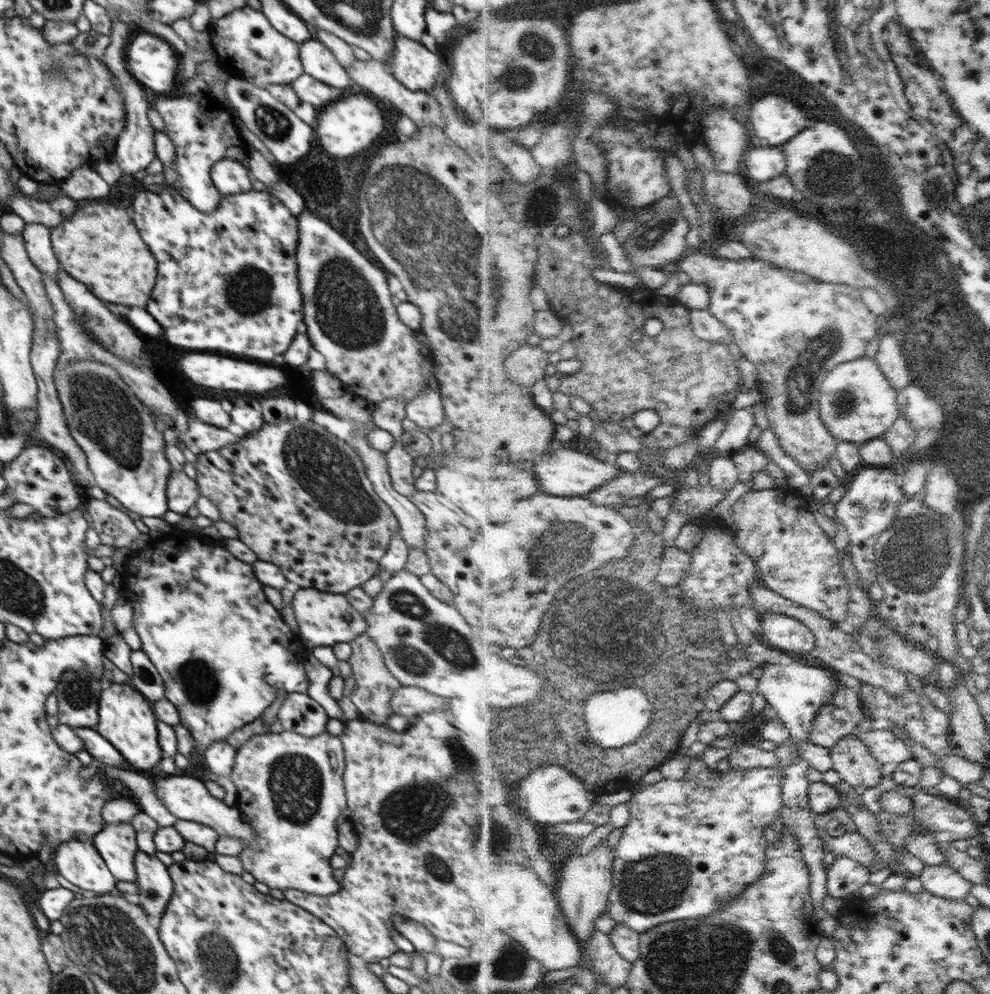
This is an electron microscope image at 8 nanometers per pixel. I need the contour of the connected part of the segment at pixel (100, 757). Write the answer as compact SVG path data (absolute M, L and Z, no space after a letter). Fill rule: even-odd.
M76 728L73 730L83 741L85 750L92 755L94 760L120 769L125 766L126 761L120 755L120 752L94 728Z

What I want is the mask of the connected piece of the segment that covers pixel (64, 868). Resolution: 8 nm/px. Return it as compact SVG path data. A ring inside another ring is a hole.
M90 840L64 841L52 852L52 857L57 873L74 886L98 894L115 890L117 880Z

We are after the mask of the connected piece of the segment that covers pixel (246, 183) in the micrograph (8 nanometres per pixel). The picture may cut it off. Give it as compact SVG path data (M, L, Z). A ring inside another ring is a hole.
M222 159L212 165L210 180L224 195L251 191L252 177L246 163Z

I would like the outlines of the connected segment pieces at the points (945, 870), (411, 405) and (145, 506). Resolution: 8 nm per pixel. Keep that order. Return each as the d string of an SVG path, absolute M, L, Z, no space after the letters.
M947 862L940 866L924 866L921 880L926 891L946 900L964 899L973 885Z
M427 387L420 396L406 402L406 418L417 424L418 428L434 428L446 421L441 395Z
M94 360L68 362L64 364L64 368L55 370L53 383L63 406L70 435L86 453L88 467L94 476L94 485L116 498L122 507L128 508L130 512L141 517L163 518L165 512L169 510L166 488L172 469L164 452L167 433L156 428L155 418L154 420L150 418L148 408L140 404L140 400L132 394L132 390L118 376L118 372L102 362Z

